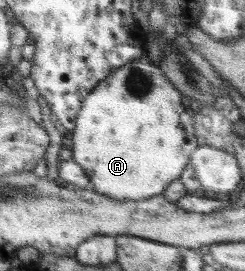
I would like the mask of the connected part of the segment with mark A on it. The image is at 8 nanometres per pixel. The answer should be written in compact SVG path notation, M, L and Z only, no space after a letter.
M148 57L129 63L129 65L122 67L121 70L115 71L110 78L99 83L95 91L86 99L79 114L78 126L73 135L74 150L72 151L73 159L85 169L87 176L91 179L92 183L90 184L90 188L93 191L97 191L101 193L101 195L106 195L107 198L115 200L145 200L165 194L175 181L182 180L182 176L191 165L191 158L193 158L194 152L199 150L201 146L198 143L197 123L194 121L194 118L191 117L188 108L185 107L185 103L183 103L183 94L184 93L170 80L166 72L163 71L161 65L156 66Z

